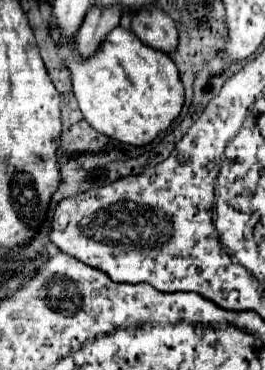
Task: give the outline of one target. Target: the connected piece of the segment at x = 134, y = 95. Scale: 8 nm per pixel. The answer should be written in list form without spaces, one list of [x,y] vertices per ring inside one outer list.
[[[117,27],[107,35],[103,49],[91,61],[79,61],[71,41],[59,41],[59,53],[71,71],[73,93],[79,101],[83,117],[99,133],[125,145],[143,147],[181,115],[185,103],[179,71],[169,55],[147,49],[135,33]]]

